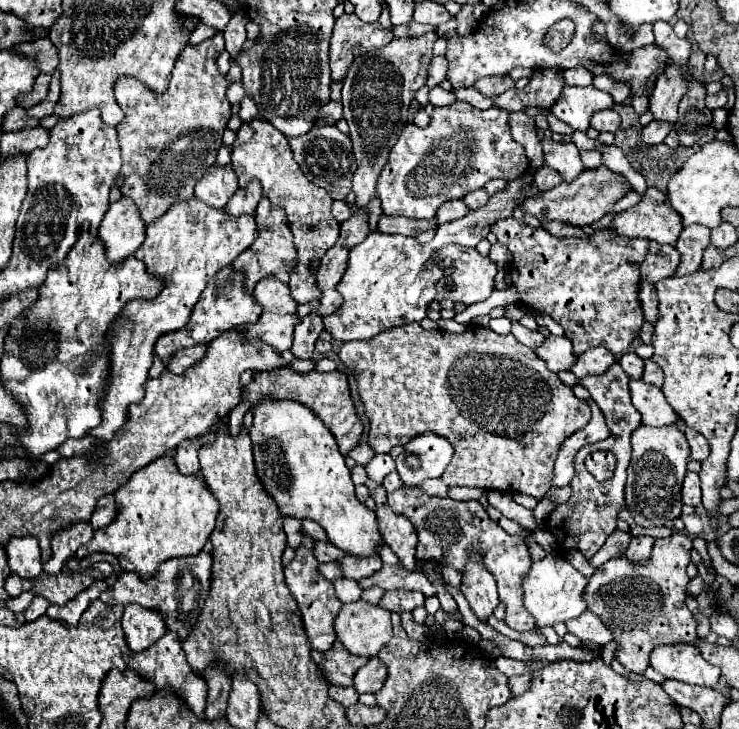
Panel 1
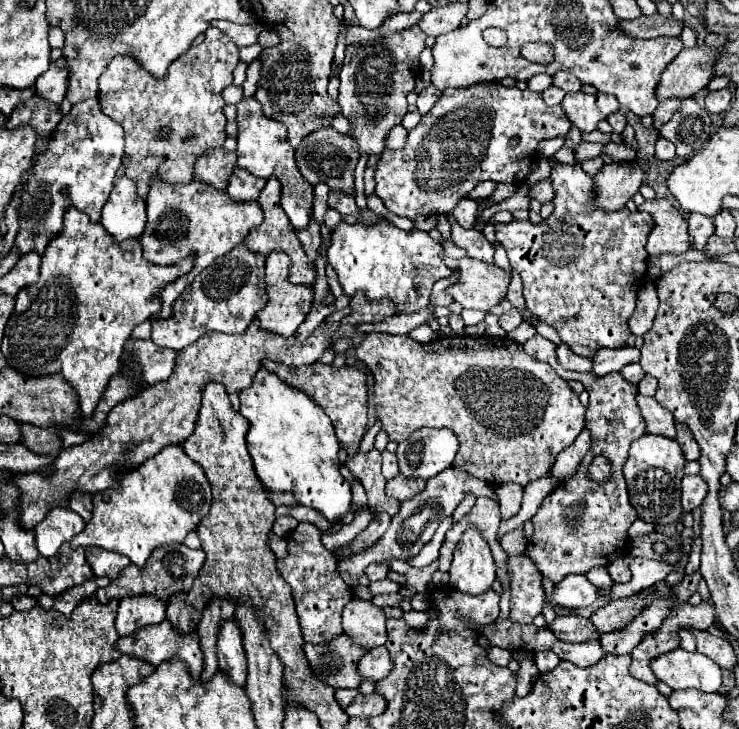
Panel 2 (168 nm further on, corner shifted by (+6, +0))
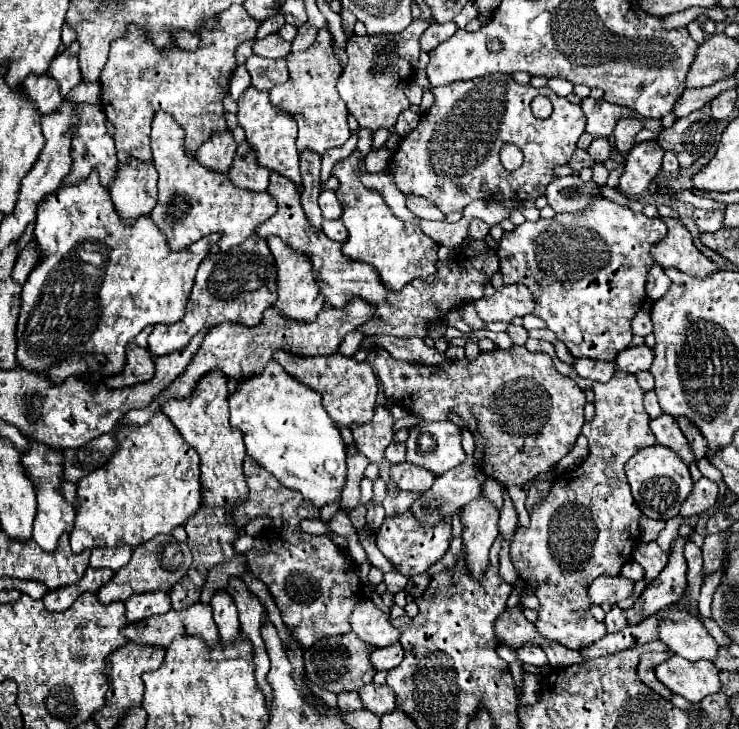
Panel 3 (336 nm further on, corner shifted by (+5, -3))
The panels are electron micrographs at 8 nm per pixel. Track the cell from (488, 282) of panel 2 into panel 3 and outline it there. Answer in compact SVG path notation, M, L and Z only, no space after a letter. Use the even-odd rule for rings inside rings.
M511 284L497 290L491 298L481 298L473 302L477 314L485 322L507 322L511 324L513 318L523 318L533 312L533 294L529 288Z

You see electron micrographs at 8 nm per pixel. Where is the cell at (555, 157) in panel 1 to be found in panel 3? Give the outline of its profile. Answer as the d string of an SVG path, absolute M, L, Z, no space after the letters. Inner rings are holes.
M595 196L585 212L557 214L551 220L523 222L513 232L505 232L499 242L501 274L505 284L523 284L535 296L535 314L547 322L547 328L569 348L575 358L615 360L617 352L631 344L631 320L645 302L645 280L653 266L651 248L667 236L661 218L647 218L641 212L623 208L607 198Z

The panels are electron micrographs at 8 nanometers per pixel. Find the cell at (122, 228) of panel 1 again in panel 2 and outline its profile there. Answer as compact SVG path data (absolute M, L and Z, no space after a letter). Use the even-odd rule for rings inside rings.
M126 175L116 179L110 199L102 207L100 225L114 237L116 243L138 239L146 225L146 205L136 193L136 183Z

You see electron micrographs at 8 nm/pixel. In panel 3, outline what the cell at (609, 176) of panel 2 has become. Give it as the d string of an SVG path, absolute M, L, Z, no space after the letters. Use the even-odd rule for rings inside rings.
M657 140L649 142L639 142L637 146L631 148L625 160L625 170L619 180L619 192L637 196L641 194L651 180L659 174L661 162L663 162L665 150L657 144Z

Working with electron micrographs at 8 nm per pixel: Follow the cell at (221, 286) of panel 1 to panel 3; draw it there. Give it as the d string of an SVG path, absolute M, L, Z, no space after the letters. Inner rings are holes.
M253 234L239 246L227 252L209 254L199 266L195 286L189 296L187 314L173 324L157 324L149 336L149 352L153 356L171 354L189 344L189 340L203 328L213 328L221 322L239 322L255 326L263 320L263 312L277 300L277 266L265 240Z

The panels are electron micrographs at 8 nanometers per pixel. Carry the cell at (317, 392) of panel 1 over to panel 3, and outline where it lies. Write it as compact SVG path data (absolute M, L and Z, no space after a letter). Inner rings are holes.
M285 354L285 358L287 360L283 364L287 372L323 396L323 406L337 426L351 426L353 422L367 424L373 418L377 398L377 376L369 366L369 362L355 362L353 358L347 358L343 354L311 356L311 358L299 356L299 364L291 354Z

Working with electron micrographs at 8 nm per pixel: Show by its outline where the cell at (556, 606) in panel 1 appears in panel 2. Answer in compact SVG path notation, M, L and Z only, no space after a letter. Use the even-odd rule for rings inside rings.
M568 575L560 585L554 585L552 595L544 599L544 605L562 609L580 609L596 601L598 589L584 575Z

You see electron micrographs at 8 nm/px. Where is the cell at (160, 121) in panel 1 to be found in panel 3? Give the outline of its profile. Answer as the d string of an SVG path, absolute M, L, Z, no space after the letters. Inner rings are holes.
M233 4L229 10L217 16L215 28L199 28L199 48L195 52L175 50L159 50L149 38L145 38L145 30L137 24L127 24L127 34L113 40L109 48L107 64L99 76L101 80L101 108L117 128L115 146L139 160L151 160L149 150L149 132L151 120L157 110L169 112L181 128L185 130L185 146L189 154L209 140L213 132L227 130L223 118L223 96L229 92L229 80L235 62L235 48L255 38L259 22L245 12L241 4Z

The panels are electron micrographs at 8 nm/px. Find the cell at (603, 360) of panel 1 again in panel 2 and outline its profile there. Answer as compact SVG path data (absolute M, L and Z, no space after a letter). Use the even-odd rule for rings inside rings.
M618 347L618 349L598 349L596 355L592 355L592 373L602 377L612 371L620 371L628 363L638 363L640 351L636 347Z

